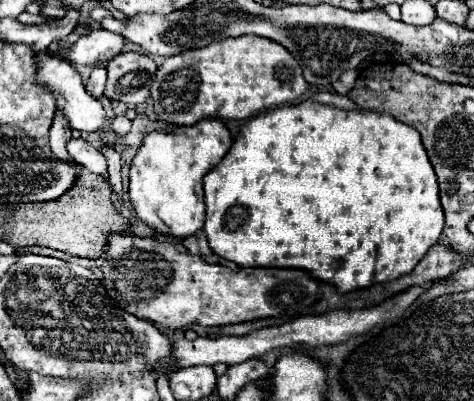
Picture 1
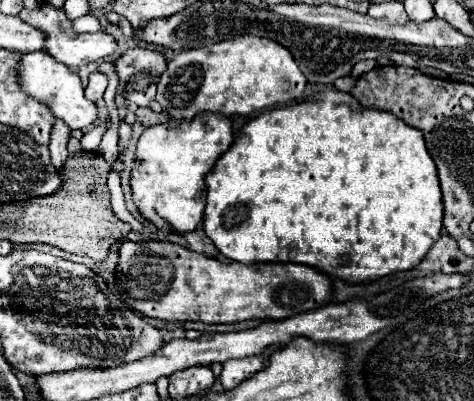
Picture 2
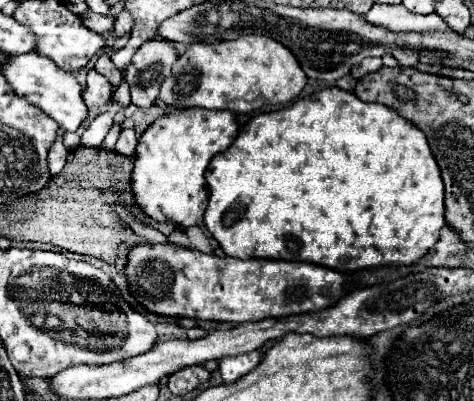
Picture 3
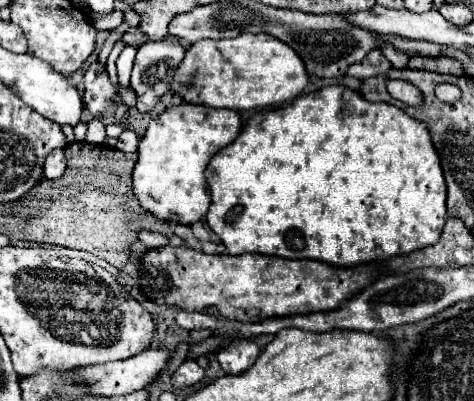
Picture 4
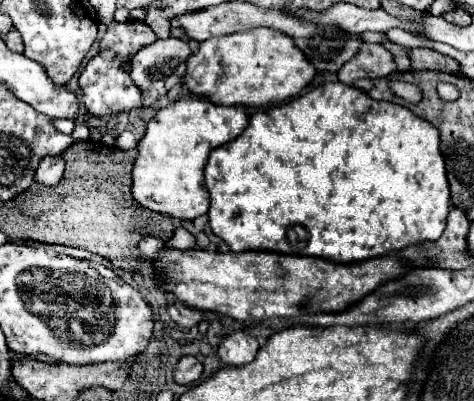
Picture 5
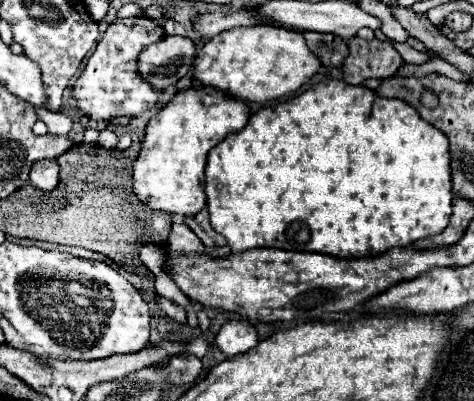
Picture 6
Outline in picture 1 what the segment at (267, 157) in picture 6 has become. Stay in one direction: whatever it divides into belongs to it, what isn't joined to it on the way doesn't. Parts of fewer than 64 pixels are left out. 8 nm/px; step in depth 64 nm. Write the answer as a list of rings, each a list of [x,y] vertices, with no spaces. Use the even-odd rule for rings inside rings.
[[[330,94],[332,100],[328,102],[316,102],[316,100],[304,100],[294,106],[282,106],[274,108],[270,112],[264,112],[256,118],[252,118],[246,126],[242,126],[238,138],[234,140],[230,152],[224,156],[224,160],[210,170],[204,176],[204,196],[206,196],[206,224],[204,232],[208,236],[210,248],[226,258],[236,262],[238,266],[272,266],[272,268],[300,268],[310,272],[316,280],[332,282],[340,292],[350,292],[356,288],[368,288],[378,282],[394,280],[402,274],[412,272],[412,268],[424,258],[430,246],[434,246],[442,234],[444,226],[444,214],[438,198],[438,184],[434,168],[424,152],[420,134],[400,124],[400,120],[388,116],[388,114],[376,114],[376,112],[364,112],[356,108],[356,104],[348,96]]]

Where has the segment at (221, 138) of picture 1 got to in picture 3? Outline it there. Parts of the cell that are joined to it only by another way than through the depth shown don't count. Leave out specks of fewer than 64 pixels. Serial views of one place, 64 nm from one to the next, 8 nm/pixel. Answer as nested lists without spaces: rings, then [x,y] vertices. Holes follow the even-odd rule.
[[[186,108],[154,120],[138,140],[136,164],[132,170],[132,192],[136,204],[156,222],[174,222],[180,228],[200,224],[208,204],[204,172],[210,160],[224,152],[238,134],[232,112]]]

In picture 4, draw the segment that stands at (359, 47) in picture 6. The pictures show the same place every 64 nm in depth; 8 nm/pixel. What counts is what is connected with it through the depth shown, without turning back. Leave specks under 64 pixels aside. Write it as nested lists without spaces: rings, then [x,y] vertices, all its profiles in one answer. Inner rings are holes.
[[[374,48],[366,54],[366,58],[362,62],[356,62],[356,64],[348,66],[344,76],[366,80],[366,78],[378,76],[378,74],[386,74],[390,68],[392,68],[392,64],[386,60],[386,56],[378,48]]]

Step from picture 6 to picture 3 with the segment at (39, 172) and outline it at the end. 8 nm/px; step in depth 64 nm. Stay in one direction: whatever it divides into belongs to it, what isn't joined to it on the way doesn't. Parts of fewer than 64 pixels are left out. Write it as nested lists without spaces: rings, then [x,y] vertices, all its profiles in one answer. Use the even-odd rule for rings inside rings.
[[[62,136],[56,140],[56,144],[50,148],[50,152],[48,152],[48,170],[50,170],[50,174],[52,176],[56,176],[56,174],[60,174],[62,172],[62,168],[64,168],[64,164],[66,164],[66,154],[68,154],[68,150],[66,150],[66,146],[62,144]]]

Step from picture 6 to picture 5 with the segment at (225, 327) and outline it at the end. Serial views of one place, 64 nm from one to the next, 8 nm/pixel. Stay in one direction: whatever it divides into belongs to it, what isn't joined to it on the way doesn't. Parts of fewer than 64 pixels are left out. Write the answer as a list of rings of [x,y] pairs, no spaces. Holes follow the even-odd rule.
[[[236,330],[220,340],[218,356],[228,366],[242,366],[254,360],[256,350],[258,350],[258,340],[246,330]]]

